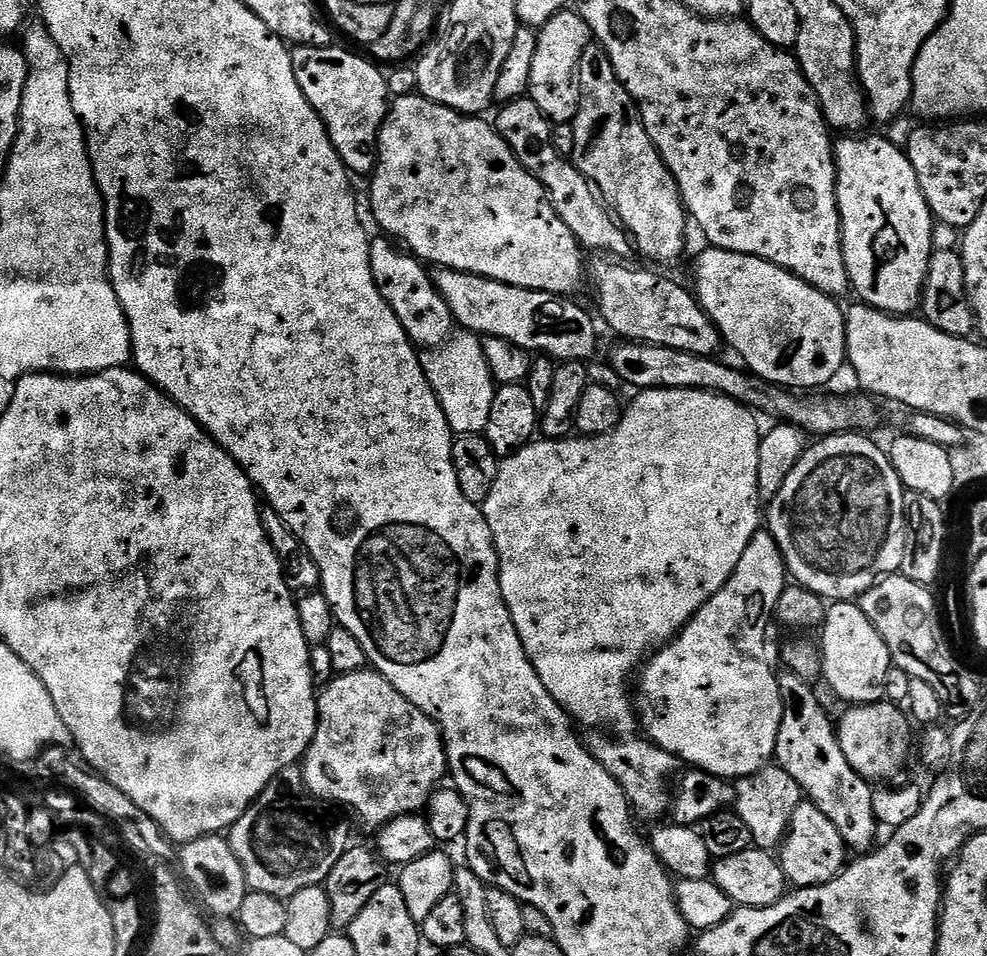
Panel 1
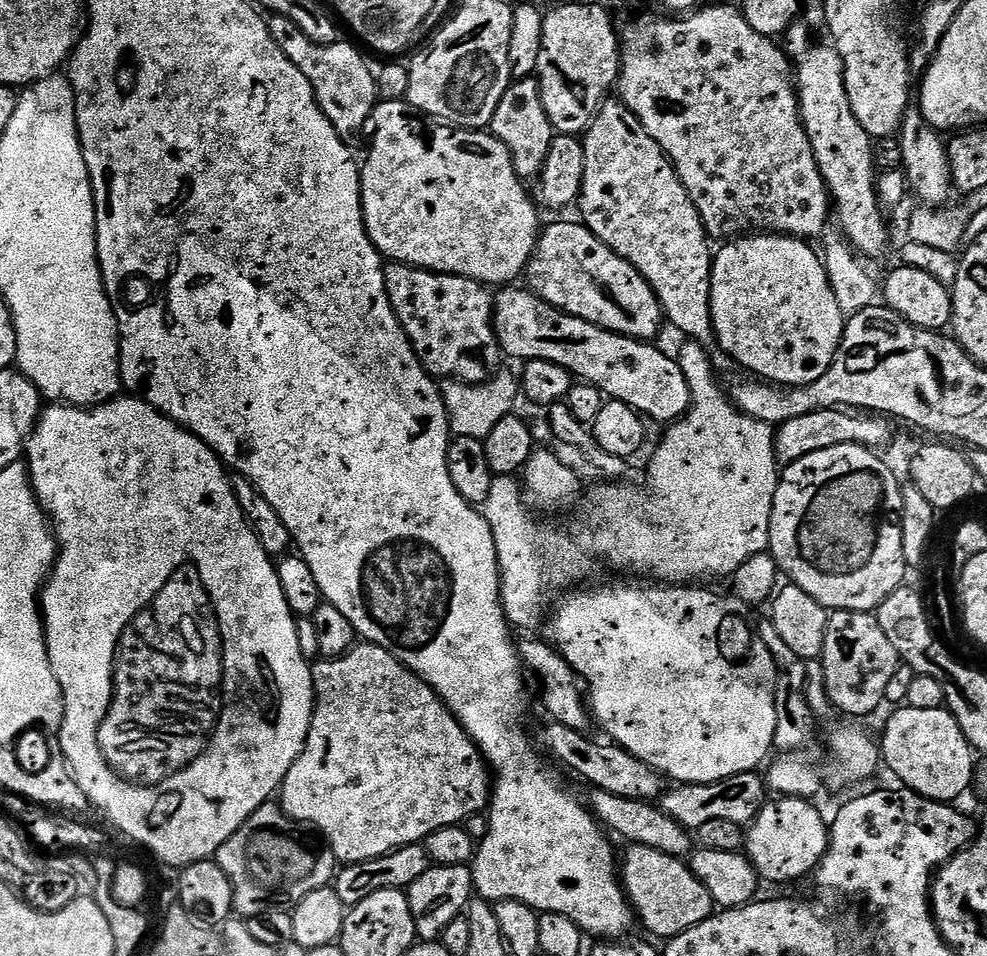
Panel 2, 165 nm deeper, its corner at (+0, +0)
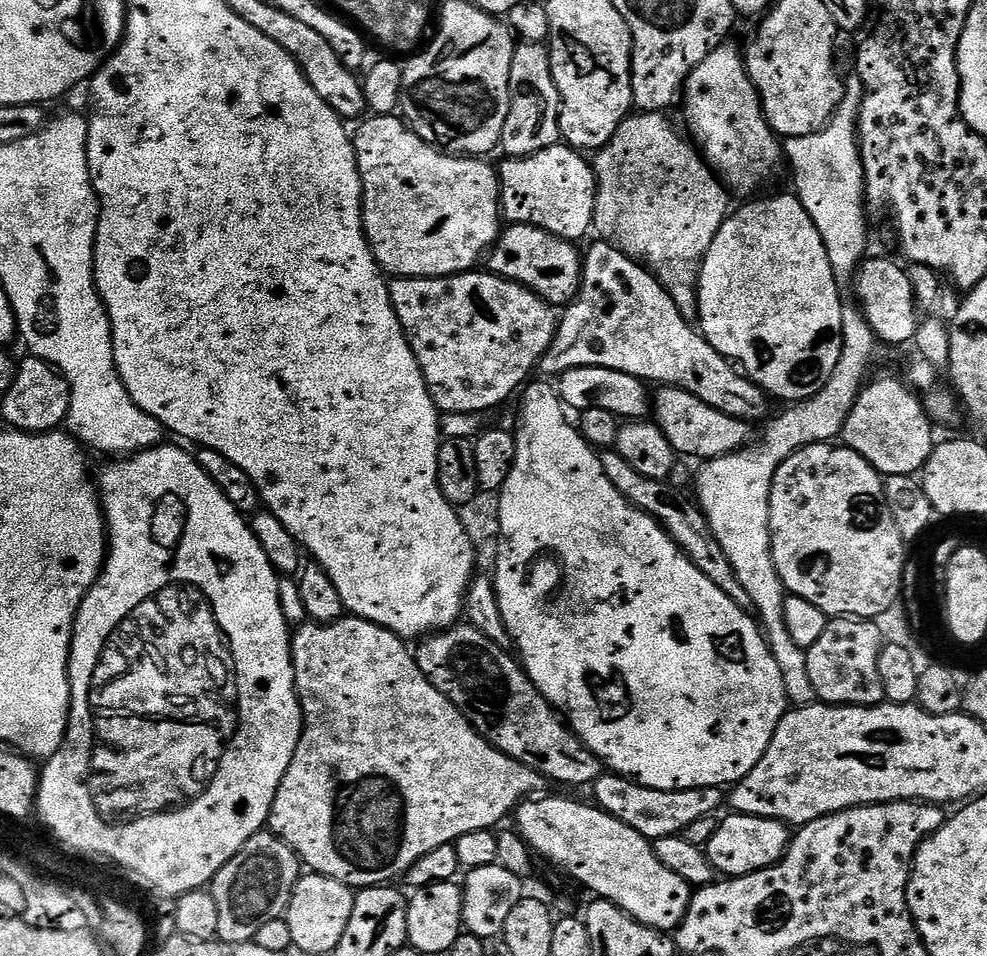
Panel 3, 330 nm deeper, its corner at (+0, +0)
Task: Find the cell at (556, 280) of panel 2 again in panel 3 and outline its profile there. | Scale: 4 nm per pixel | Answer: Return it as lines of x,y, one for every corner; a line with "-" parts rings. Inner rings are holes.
508,224
492,245
486,256
486,268
493,276
503,276
505,280
513,280
516,284
528,288
538,294
547,304
567,306
580,292
582,252
571,240
563,240
541,228
529,224

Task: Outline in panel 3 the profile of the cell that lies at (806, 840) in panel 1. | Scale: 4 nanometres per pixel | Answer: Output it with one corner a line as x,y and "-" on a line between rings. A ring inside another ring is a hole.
728,814
728,817
720,820
718,830
714,830
714,838
710,838
706,845
706,853
712,867
721,877
735,878
774,866
788,853
789,843
789,825
780,820

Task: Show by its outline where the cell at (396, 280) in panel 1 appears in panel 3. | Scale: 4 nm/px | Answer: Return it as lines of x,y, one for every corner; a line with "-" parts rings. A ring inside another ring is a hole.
487,270
462,272
459,276
433,276
431,278
396,278
388,285
388,293
392,299
394,310
398,314
398,322
414,350
414,358
418,358
418,366
422,370
422,378
430,390
430,398
441,413
470,412
484,414
487,408
496,408
503,400
508,400
533,375
534,369
546,354
556,336
558,316
554,314
553,305
547,304
538,294
534,294
513,280
505,280
503,276
493,276

